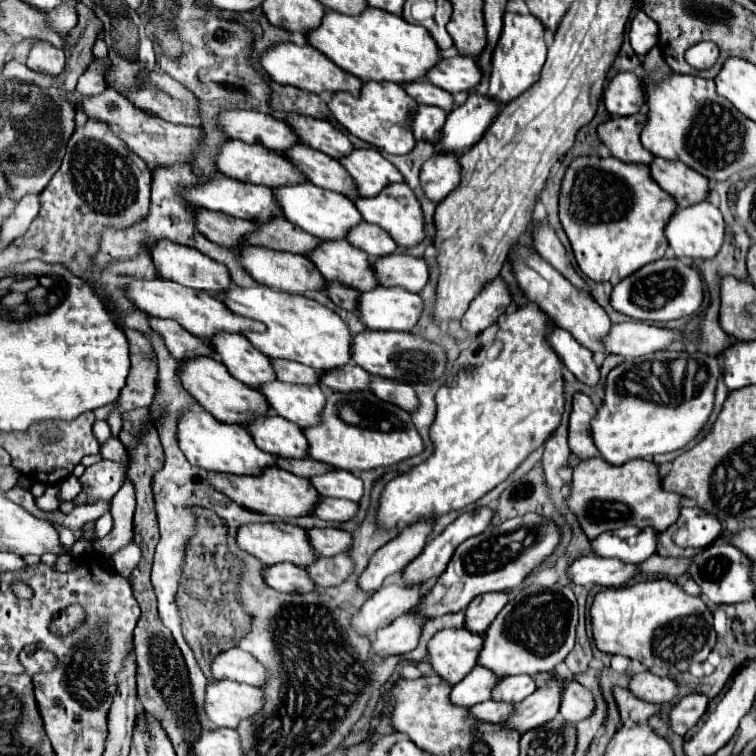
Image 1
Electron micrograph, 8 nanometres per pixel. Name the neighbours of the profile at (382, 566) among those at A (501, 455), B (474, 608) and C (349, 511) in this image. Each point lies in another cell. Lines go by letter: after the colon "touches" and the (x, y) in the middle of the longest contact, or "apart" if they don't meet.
A: touches (417, 524)
B: apart
C: apart

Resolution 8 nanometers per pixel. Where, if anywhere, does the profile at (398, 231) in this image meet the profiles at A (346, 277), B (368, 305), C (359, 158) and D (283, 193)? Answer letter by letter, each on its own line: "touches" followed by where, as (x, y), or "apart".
A: apart
B: apart
C: touches (381, 189)
D: touches (357, 209)

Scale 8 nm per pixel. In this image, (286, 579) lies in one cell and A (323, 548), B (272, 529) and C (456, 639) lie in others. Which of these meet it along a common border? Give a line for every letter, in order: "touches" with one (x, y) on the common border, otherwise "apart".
A: apart
B: touches (284, 562)
C: apart

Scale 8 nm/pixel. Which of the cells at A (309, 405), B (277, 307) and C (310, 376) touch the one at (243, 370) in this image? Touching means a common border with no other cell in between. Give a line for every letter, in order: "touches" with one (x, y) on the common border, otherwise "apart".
A: touches (266, 382)
B: touches (255, 347)
C: touches (272, 368)

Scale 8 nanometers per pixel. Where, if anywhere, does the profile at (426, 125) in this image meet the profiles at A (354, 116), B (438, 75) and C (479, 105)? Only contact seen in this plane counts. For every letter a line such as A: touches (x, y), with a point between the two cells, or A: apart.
A: touches (411, 124)
B: apart
C: touches (441, 127)

